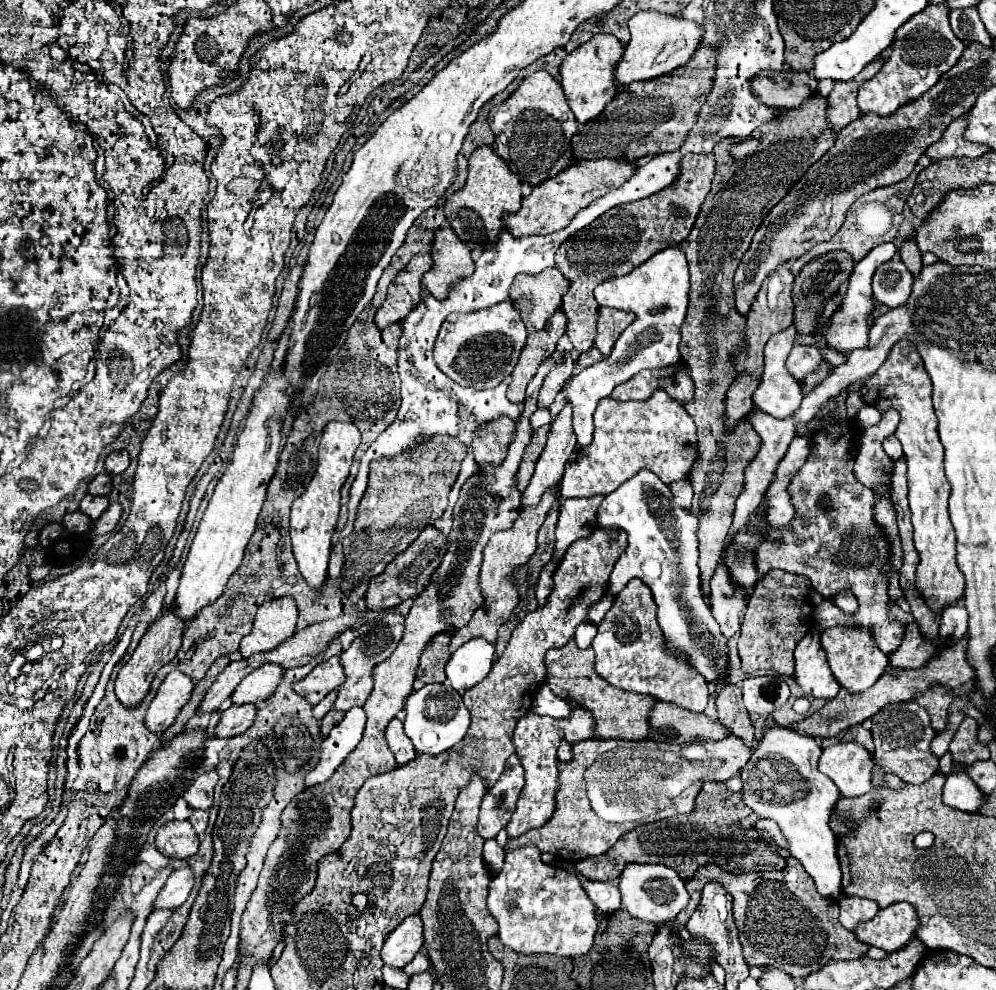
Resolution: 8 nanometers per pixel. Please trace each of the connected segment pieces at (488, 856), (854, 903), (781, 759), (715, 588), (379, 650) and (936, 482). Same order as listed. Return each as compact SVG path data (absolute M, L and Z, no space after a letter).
M495 838L488 839L484 842L483 859L498 872L502 870L505 859L505 850L497 844Z
M842 896L840 898L840 924L854 932L860 922L868 922L876 916L880 908L876 902L866 900L866 898L856 898L856 896Z
M764 726L760 746L740 770L742 790L740 796L752 814L770 818L780 826L788 842L788 852L800 860L804 870L814 878L822 896L838 900L840 890L840 864L838 864L836 836L830 829L830 812L840 800L838 786L818 770L822 748L812 736L804 736L782 726Z
M718 566L710 580L710 610L728 640L740 630L742 614L746 610L746 596L732 582L724 566Z
M396 624L396 626L374 626L368 630L368 634L362 634L360 638L356 638L348 650L344 650L340 654L340 664L344 666L344 674L346 674L346 680L344 680L344 686L340 686L338 690L338 698L334 702L334 710L338 712L346 712L350 710L352 706L364 706L366 698L370 696L372 692L372 668L378 664L378 662L384 662L396 648L396 644L400 642L402 638L402 630L404 626L402 624Z
M908 340L896 342L892 346L884 364L860 386L860 398L882 410L896 410L900 414L900 424L894 436L904 448L904 458L908 464L908 500L912 510L914 526L914 546L920 554L920 566L916 570L916 586L924 594L932 610L942 612L948 604L956 602L964 592L964 576L956 566L956 532L948 518L948 480L944 476L942 464L942 444L938 440L938 420L932 408L932 382L924 370L922 358Z

